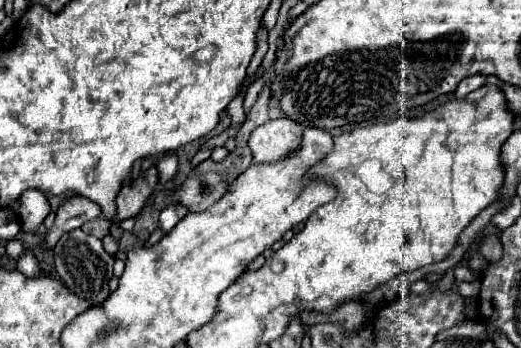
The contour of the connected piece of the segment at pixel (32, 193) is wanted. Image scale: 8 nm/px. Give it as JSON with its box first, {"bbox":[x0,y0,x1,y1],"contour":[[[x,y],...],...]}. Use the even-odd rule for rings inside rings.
{"bbox":[19,189,50,232],"contour":[[[29,189],[19,197],[21,230],[31,232],[38,228],[50,213],[49,200],[39,189]]]}

